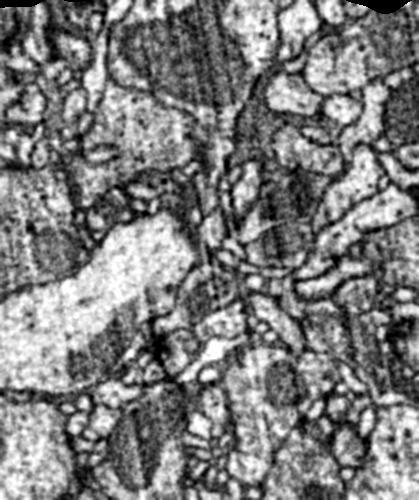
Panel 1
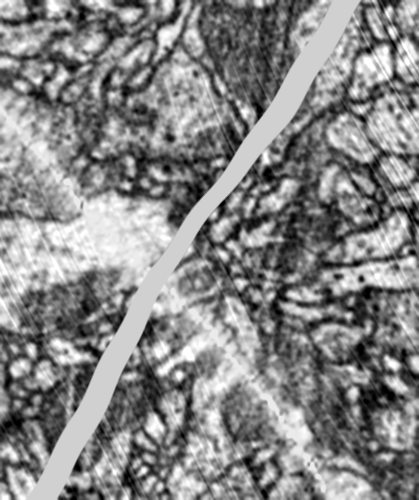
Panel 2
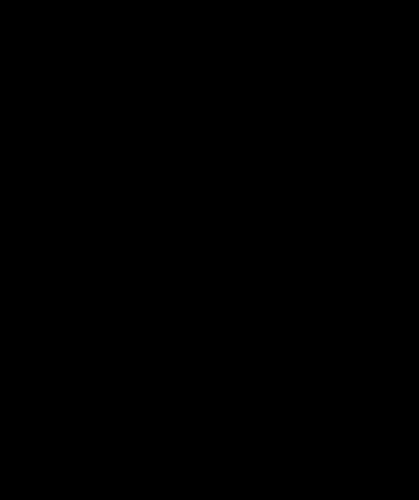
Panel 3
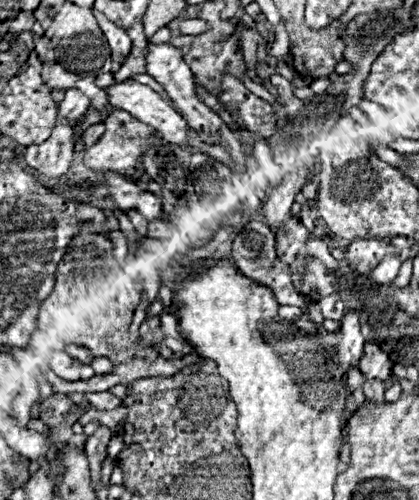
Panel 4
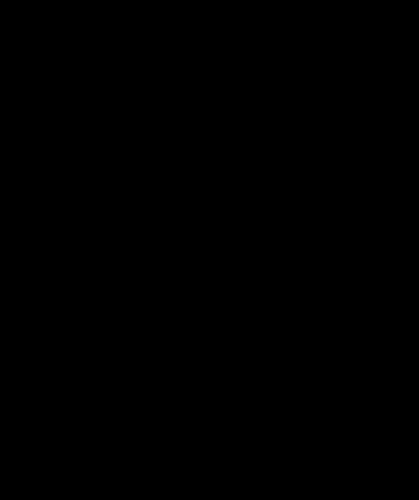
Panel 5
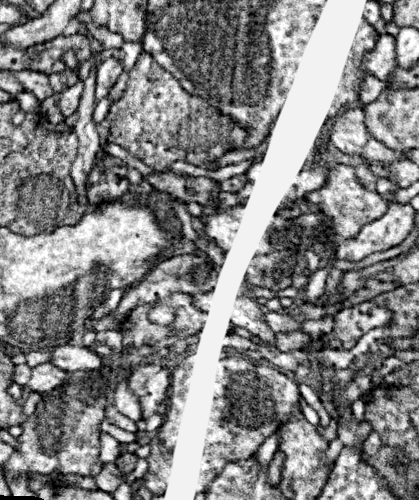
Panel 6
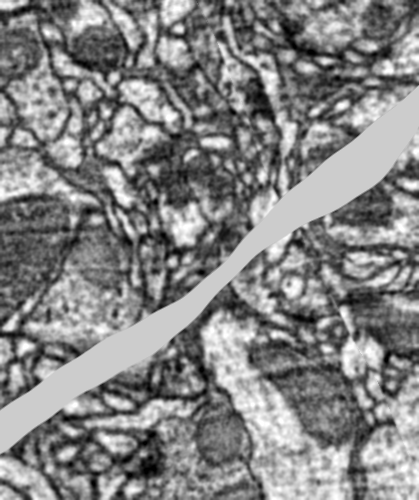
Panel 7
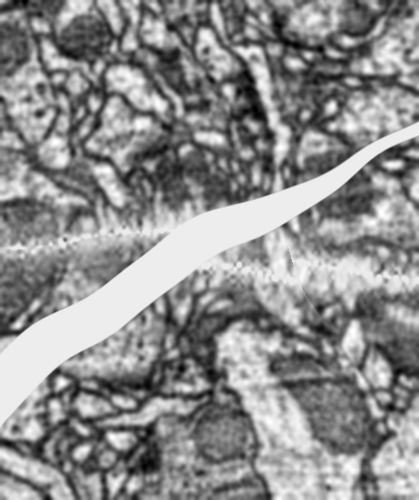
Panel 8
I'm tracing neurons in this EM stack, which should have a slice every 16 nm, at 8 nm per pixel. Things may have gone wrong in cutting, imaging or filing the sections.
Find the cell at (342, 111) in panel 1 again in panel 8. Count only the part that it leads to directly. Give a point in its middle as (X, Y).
(78, 86)

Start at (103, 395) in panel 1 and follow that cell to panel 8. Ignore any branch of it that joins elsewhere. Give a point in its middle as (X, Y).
(354, 345)

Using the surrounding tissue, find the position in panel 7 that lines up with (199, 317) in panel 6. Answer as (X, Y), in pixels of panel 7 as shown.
(292, 254)

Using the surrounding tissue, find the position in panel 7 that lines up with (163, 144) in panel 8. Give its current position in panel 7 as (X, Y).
(169, 150)

